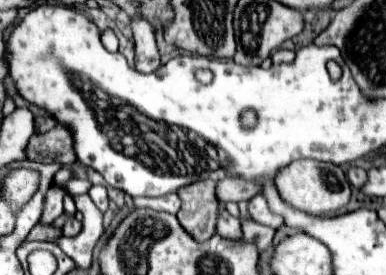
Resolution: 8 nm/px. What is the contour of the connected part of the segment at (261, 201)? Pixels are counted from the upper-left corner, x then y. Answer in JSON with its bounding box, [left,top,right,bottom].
[248,193,284,229]

